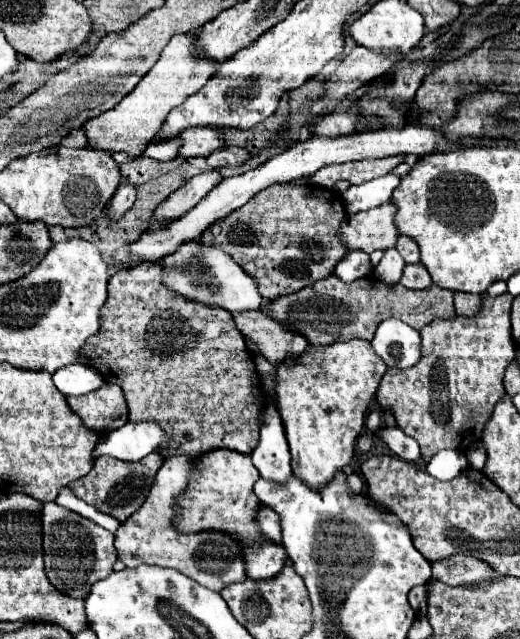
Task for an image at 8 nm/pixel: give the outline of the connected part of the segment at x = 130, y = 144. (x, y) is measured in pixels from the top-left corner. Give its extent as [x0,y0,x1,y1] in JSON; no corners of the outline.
[84,33,218,155]

